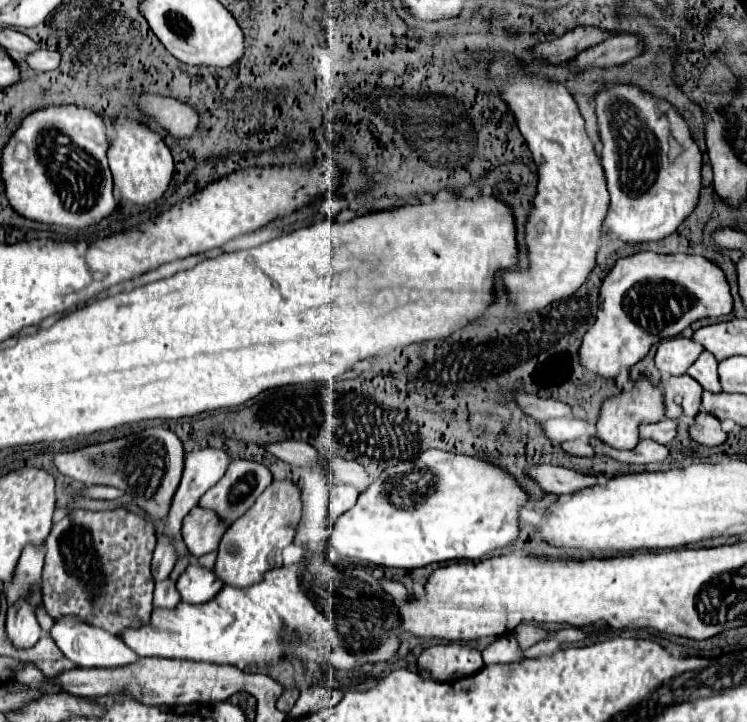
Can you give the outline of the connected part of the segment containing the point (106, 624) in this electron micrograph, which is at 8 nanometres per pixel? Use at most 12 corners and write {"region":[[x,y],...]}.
{"region":[[73,509],[43,605],[113,635],[149,621],[155,523]]}

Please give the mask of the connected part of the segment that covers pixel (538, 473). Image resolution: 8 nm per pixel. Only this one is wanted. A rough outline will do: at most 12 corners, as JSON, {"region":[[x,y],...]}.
{"region":[[553,467],[527,473],[547,493],[573,495],[599,483],[595,475]]}

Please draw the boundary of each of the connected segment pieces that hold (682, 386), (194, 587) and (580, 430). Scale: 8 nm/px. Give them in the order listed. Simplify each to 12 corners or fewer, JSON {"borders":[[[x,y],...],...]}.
{"borders":[[[689,375],[665,387],[667,417],[695,417],[703,387]],[[199,563],[177,579],[181,599],[205,603],[223,583]],[[549,419],[539,423],[553,443],[587,441],[595,427],[581,419]]]}

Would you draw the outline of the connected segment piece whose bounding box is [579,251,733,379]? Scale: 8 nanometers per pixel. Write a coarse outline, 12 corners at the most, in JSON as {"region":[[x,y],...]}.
{"region":[[685,253],[623,257],[583,337],[615,379],[655,343],[731,311],[721,267]]}

